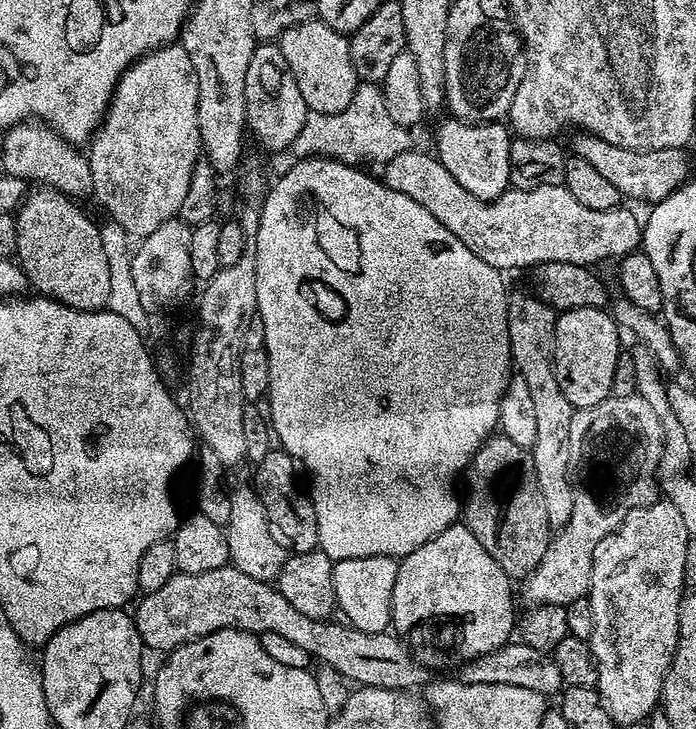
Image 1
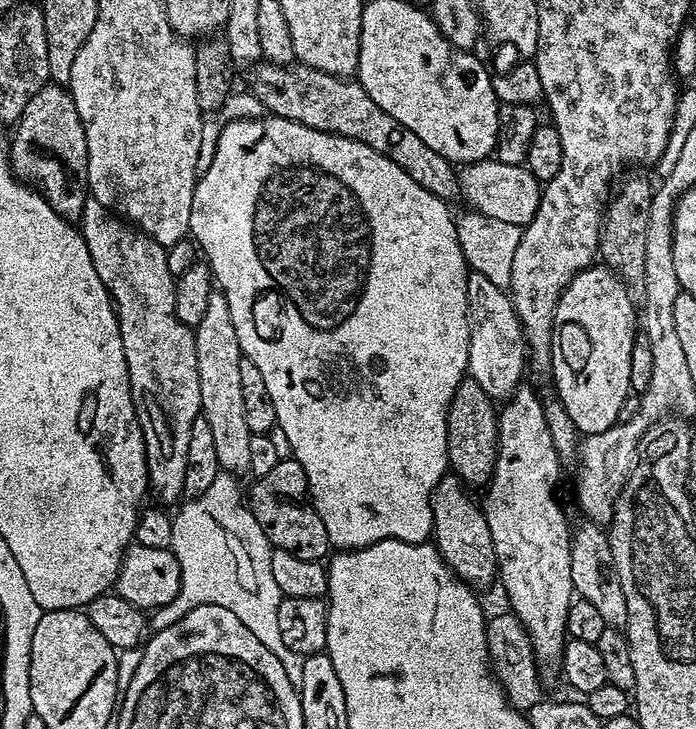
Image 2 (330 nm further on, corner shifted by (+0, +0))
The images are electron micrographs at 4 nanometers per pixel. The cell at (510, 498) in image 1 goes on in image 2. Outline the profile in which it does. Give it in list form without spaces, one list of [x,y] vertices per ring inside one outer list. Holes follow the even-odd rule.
[[[465,378],[454,390],[454,398],[448,404],[448,463],[451,471],[464,481],[465,485],[487,485],[496,465],[498,446],[498,408],[471,378]]]

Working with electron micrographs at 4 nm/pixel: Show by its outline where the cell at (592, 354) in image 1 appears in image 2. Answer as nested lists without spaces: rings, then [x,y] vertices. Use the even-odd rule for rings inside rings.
[[[593,266],[583,268],[569,282],[556,307],[550,375],[556,383],[555,395],[584,436],[613,428],[621,419],[620,411],[630,397],[630,354],[638,331],[638,308],[635,303],[632,305],[631,295],[628,285],[615,272],[607,266]]]

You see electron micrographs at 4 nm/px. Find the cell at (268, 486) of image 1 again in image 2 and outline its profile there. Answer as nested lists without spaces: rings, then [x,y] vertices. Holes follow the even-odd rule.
[[[294,459],[279,460],[274,470],[255,477],[251,482],[252,489],[247,489],[246,503],[258,526],[262,526],[268,543],[273,548],[286,550],[286,554],[294,554],[294,558],[323,561],[330,552],[326,526],[322,526],[322,518],[318,518],[312,497],[308,495],[306,470],[302,470],[300,463]]]

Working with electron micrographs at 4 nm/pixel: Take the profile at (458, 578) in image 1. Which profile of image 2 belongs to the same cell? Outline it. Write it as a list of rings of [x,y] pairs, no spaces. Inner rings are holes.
[[[446,474],[438,482],[430,497],[432,502],[432,531],[434,543],[449,568],[473,590],[488,588],[498,580],[494,538],[490,538],[490,526],[486,526],[483,507],[472,501],[463,480],[455,474]]]

